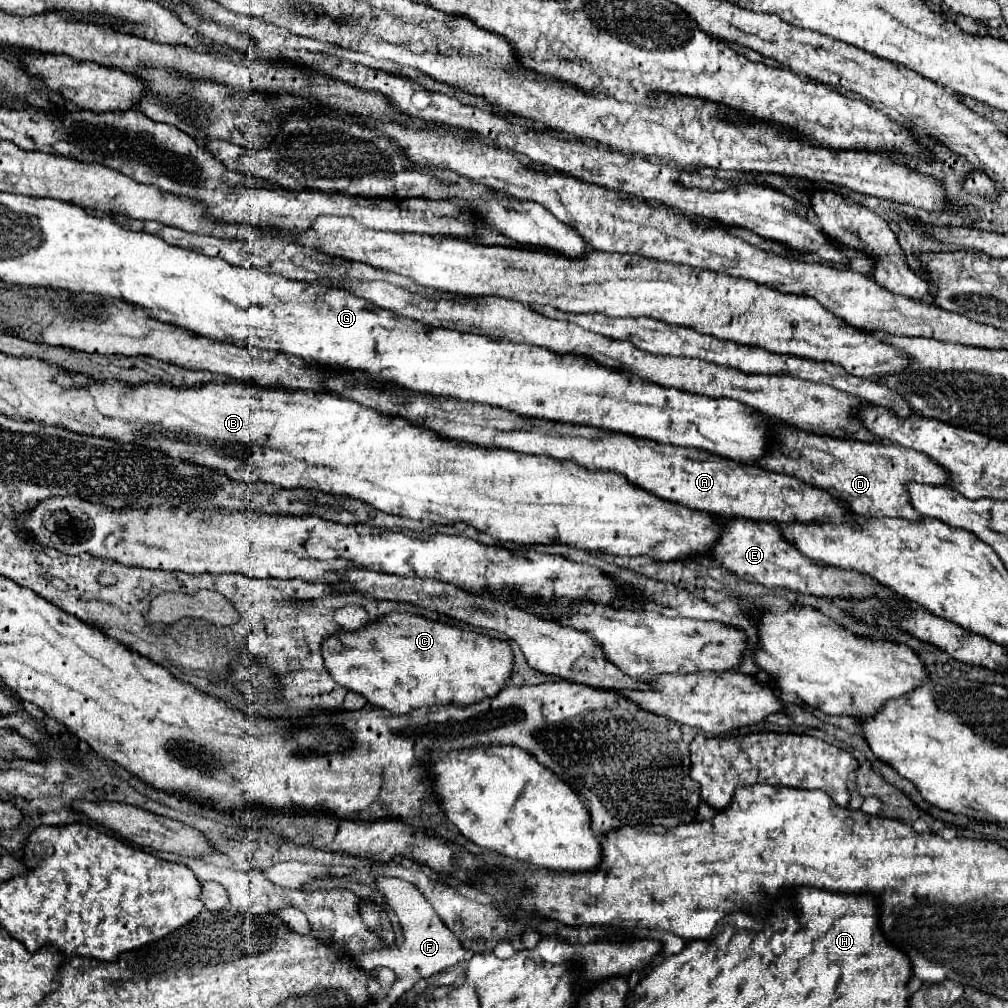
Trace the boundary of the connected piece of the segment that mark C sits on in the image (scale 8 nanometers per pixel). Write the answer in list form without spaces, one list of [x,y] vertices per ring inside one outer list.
[[[392,612],[376,620],[368,628],[356,632],[342,630],[340,634],[330,636],[322,642],[322,656],[330,676],[340,686],[362,694],[376,708],[384,708],[396,714],[408,714],[410,710],[422,706],[468,706],[478,704],[484,698],[494,698],[500,694],[500,690],[512,676],[514,664],[512,648],[508,646],[508,642],[496,636],[460,630],[456,626],[428,620],[424,616],[408,612]]]

